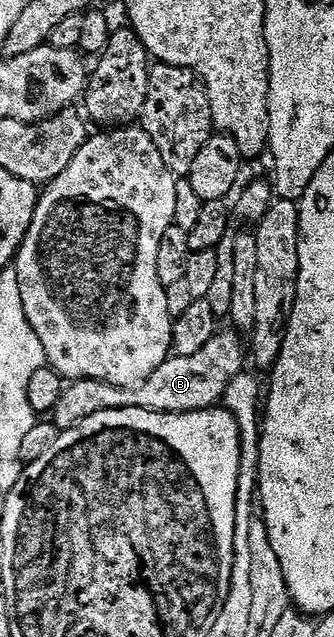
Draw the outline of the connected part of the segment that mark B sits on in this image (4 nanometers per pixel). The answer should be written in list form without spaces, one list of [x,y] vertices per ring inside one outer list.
[[[222,329],[195,356],[170,356],[166,362],[139,386],[113,386],[110,382],[96,382],[90,378],[74,381],[61,391],[59,404],[51,412],[58,431],[70,430],[95,412],[119,408],[143,408],[160,414],[186,414],[192,410],[216,407],[224,399],[227,384],[245,369],[247,346],[241,343],[242,335],[232,329]]]

